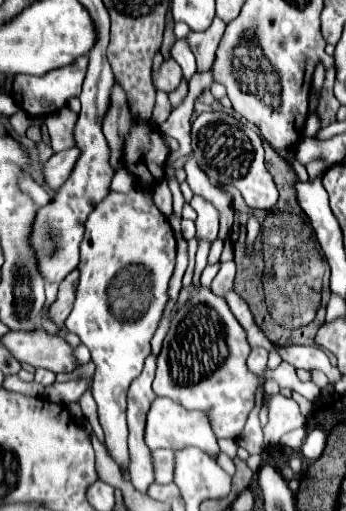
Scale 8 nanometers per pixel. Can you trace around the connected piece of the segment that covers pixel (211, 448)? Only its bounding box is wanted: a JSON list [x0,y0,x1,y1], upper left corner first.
[145,398,219,458]

